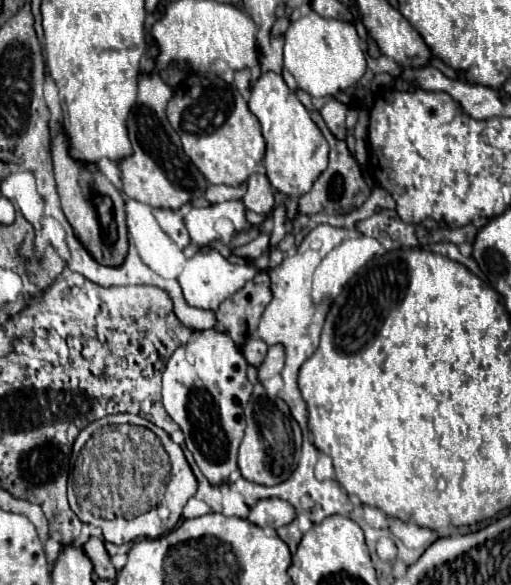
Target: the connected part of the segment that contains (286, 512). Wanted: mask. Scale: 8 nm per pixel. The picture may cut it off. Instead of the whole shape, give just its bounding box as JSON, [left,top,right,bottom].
[247,497,295,529]

